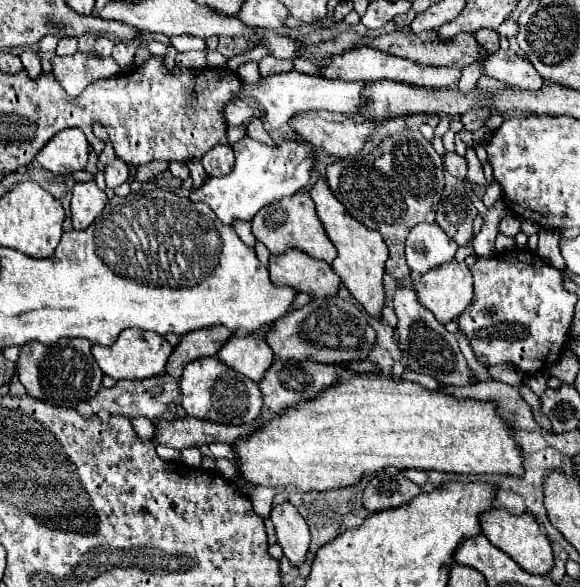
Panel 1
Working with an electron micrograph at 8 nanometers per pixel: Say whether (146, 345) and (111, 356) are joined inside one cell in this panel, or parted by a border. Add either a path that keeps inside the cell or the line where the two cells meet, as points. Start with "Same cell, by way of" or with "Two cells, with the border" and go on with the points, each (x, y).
Same cell, by way of (129, 350)

